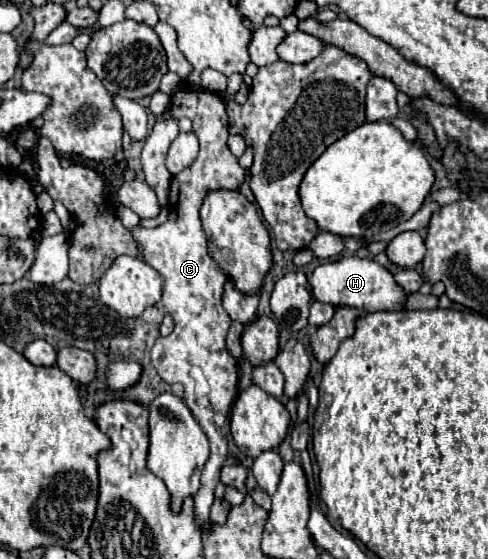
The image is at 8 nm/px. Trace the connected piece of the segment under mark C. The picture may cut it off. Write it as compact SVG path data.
M181 81L171 95L169 109L157 115L155 121L183 115L193 121L193 131L199 139L199 155L191 167L171 179L167 221L155 229L137 225L131 233L139 245L141 259L157 269L161 277L165 277L163 295L155 307L161 313L169 313L175 323L171 335L155 341L151 349L151 363L163 381L183 385L185 403L209 439L211 453L201 471L201 489L195 493L195 517L199 527L205 531L209 527L213 489L219 483L219 469L225 465L227 455L229 411L237 397L237 361L225 347L231 317L221 307L221 297L227 277L207 253L207 237L201 227L199 209L209 191L239 189L245 181L245 169L227 147L229 117L225 111L225 101L219 93L195 89L191 83Z

